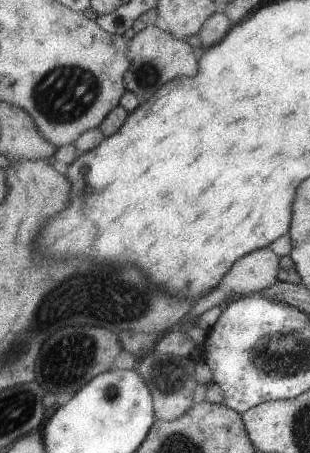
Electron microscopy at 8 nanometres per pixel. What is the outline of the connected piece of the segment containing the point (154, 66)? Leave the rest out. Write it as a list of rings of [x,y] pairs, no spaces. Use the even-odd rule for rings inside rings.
[[[152,26],[138,33],[130,41],[131,70],[126,75],[127,91],[136,92],[138,97],[148,101],[165,83],[177,77],[196,77],[200,71],[200,59],[188,41],[178,39],[171,31]]]

